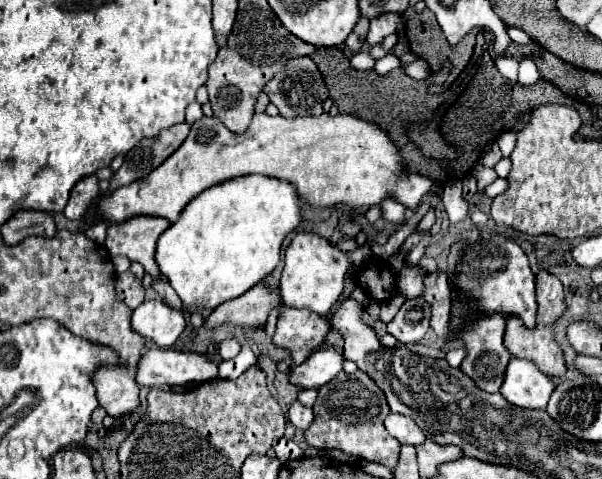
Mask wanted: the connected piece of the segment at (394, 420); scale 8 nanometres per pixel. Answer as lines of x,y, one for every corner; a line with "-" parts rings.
390,412
384,420
384,426
388,430
390,436
394,436
400,444
412,444
412,446
418,446
426,440
424,432
414,424
414,420
410,420
408,416
402,416
402,414
394,414

